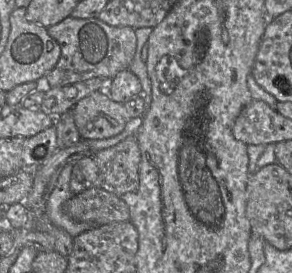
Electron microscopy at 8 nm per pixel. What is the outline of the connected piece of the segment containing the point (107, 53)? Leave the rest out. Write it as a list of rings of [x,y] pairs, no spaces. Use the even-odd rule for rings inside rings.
[[[70,16],[48,27],[47,32],[61,49],[56,66],[43,77],[50,87],[68,86],[91,78],[111,80],[121,71],[129,69],[137,50],[135,29],[112,26],[98,18],[79,19]]]

